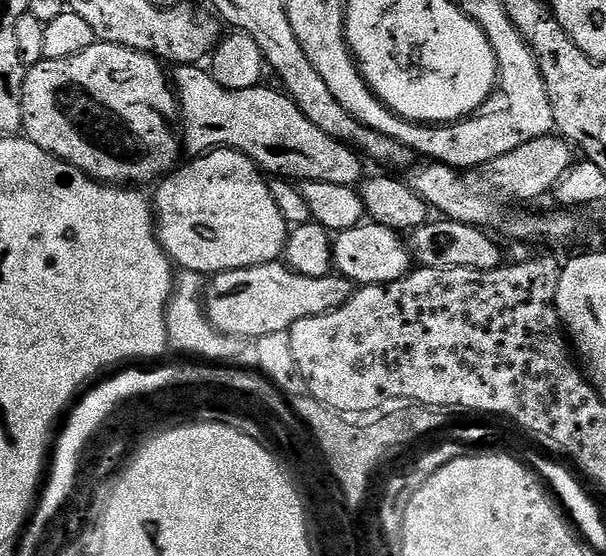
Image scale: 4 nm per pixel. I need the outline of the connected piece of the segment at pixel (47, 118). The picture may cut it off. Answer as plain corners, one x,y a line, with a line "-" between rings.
99,41
94,45
90,45
90,49
82,49
82,53
74,53
74,57
66,57
65,59
43,58
39,63
35,63
24,72
24,96
22,97
22,109
24,110
23,134
34,145
46,149
46,153
50,153
59,159
64,159
82,173
86,173
91,179
109,185
144,185
140,183
152,182
152,184
155,184
157,181
163,180
181,162
180,155
182,156
182,135
178,130
178,124
182,119
180,101
173,84
170,82
169,72
167,75
164,70
166,70
165,64
147,51
135,51
122,45

